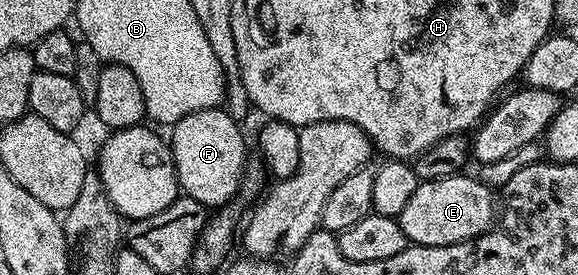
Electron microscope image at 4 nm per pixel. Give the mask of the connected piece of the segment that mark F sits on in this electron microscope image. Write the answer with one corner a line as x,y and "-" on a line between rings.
207,107
201,111
191,111
171,124
172,160
176,170
176,182
185,196
200,202
204,208
220,209
236,195
240,179
246,175
244,159
244,135
241,124
236,123
224,109

